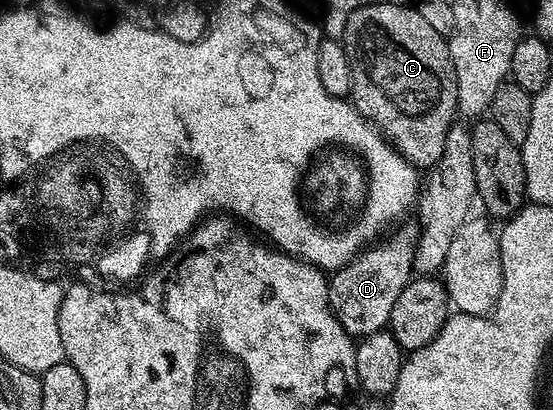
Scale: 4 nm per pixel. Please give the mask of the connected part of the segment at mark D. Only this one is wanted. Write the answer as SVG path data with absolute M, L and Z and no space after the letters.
M399 233L388 241L382 241L363 249L359 256L342 269L334 270L329 277L331 309L335 312L335 318L342 323L343 330L355 339L388 328L393 303L397 302L402 289L413 280L416 242L412 235Z

